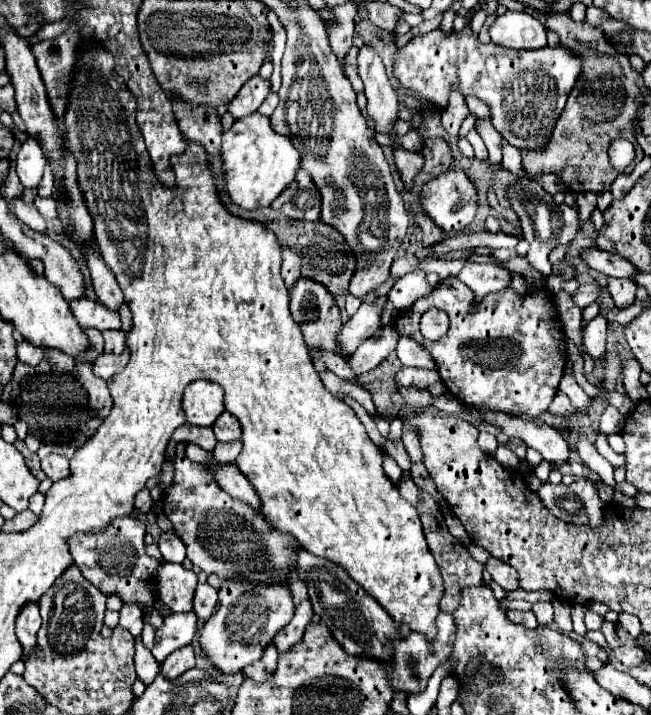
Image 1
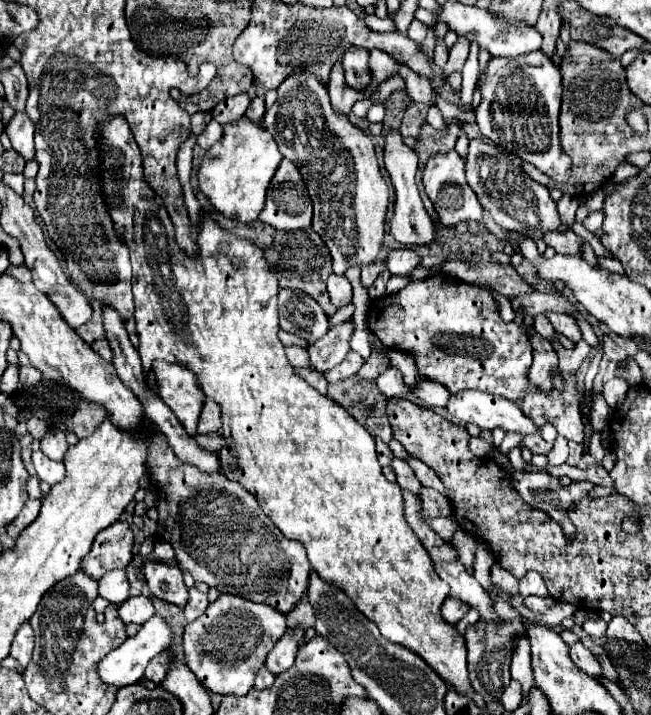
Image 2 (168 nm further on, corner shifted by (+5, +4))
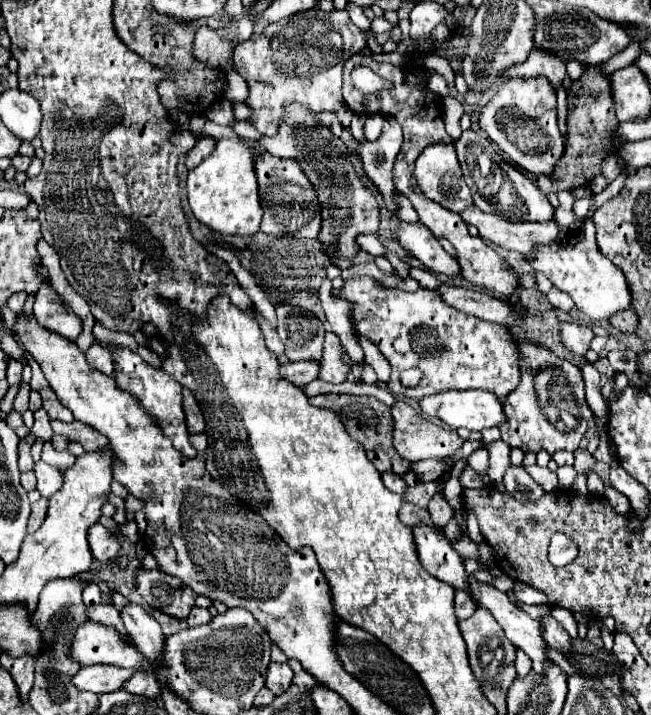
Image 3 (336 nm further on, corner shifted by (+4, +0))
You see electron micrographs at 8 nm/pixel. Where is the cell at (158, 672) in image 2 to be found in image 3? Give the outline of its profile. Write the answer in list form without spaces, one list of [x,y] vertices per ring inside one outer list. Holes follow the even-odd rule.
[[[134,674],[126,684],[124,690],[134,692],[134,694],[142,694],[142,696],[158,696],[160,694],[160,686],[158,682],[154,682],[154,676],[150,674]]]

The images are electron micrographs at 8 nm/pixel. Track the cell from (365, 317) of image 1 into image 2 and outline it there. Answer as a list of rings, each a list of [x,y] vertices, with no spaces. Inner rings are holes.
[[[351,320],[331,326],[323,338],[319,338],[317,342],[307,346],[309,366],[317,372],[327,372],[333,366],[337,366],[345,358],[345,354],[351,350],[349,338],[351,338],[353,330],[355,328],[353,328]]]

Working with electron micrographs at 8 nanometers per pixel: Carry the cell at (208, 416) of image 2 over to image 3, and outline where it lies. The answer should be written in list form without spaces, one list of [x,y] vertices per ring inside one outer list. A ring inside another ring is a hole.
[[[184,388],[184,412],[186,412],[186,426],[188,426],[188,432],[190,432],[190,434],[204,432],[206,424],[204,424],[202,410],[200,410],[196,398],[192,396],[192,392],[186,390],[186,388]]]

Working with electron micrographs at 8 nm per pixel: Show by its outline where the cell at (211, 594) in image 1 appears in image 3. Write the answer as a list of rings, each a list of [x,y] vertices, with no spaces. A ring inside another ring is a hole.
[[[194,606],[194,610],[192,610],[190,616],[188,616],[188,626],[200,626],[200,624],[206,624],[206,622],[210,622],[210,620],[212,620],[212,616],[210,616],[208,608],[198,608],[198,606]]]

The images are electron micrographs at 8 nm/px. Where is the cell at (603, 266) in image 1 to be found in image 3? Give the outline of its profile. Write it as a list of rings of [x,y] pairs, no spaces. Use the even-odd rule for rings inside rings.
[[[470,206],[462,212],[464,222],[474,224],[484,240],[490,240],[490,246],[516,250],[520,254],[530,252],[534,246],[550,244],[558,240],[558,224],[554,220],[542,224],[530,222],[508,222],[504,218],[482,212],[476,206]]]

